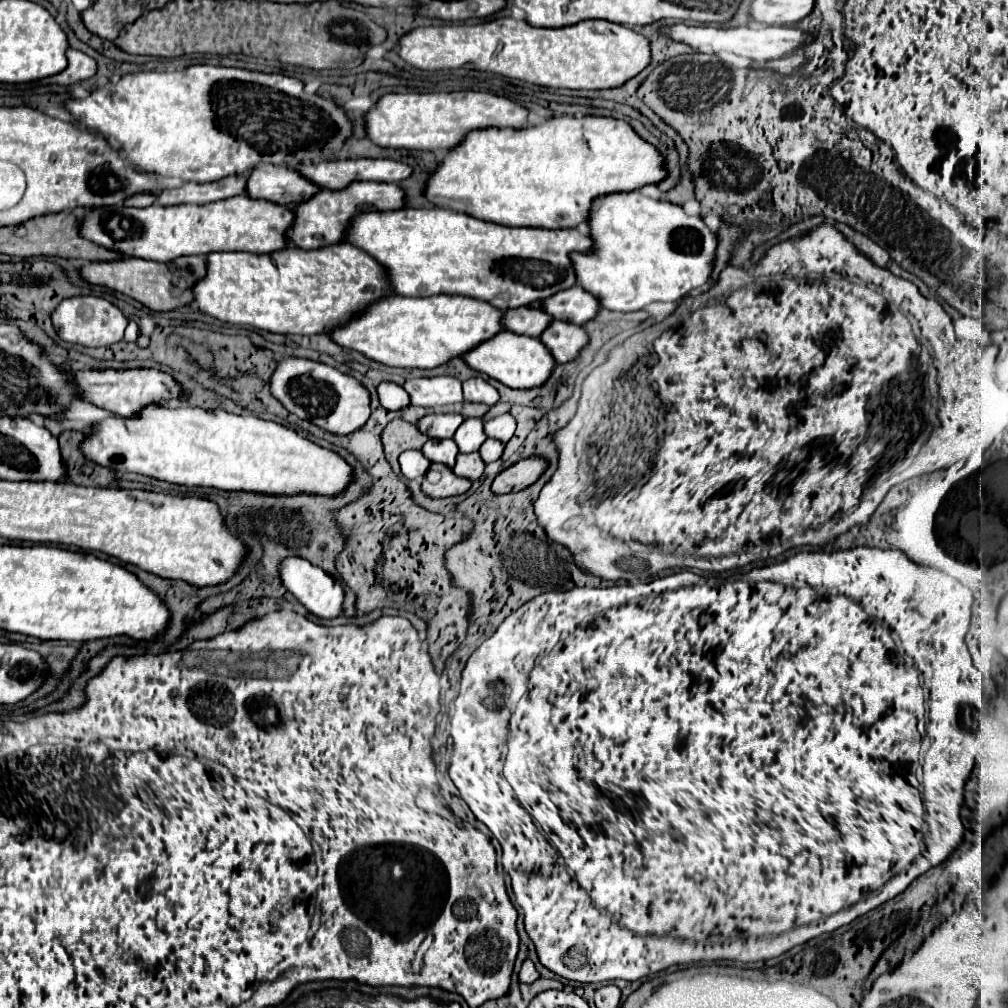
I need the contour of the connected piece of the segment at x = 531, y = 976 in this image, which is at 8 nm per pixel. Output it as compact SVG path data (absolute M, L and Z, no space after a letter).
M526 959L526 961L522 963L522 969L520 969L520 981L522 981L522 983L534 983L538 977L540 977L540 975L538 975L534 963L532 963L530 959Z

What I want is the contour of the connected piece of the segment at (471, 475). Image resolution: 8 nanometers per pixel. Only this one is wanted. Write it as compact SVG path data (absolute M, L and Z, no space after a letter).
M458 453L456 457L456 465L454 465L454 473L458 477L466 477L470 481L478 481L484 473L484 461L480 459L478 453Z

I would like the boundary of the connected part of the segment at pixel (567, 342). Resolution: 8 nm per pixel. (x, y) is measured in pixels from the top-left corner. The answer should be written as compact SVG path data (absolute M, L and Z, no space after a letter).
M554 319L542 331L540 341L552 353L556 363L566 363L578 355L578 351L584 347L584 343L588 343L588 335L580 325L572 325L572 323Z

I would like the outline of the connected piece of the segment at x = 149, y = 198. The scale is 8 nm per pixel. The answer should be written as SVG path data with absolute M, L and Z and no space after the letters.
M136 193L136 195L128 197L124 201L124 205L128 205L128 207L148 207L154 201L156 201L156 195L154 193Z

